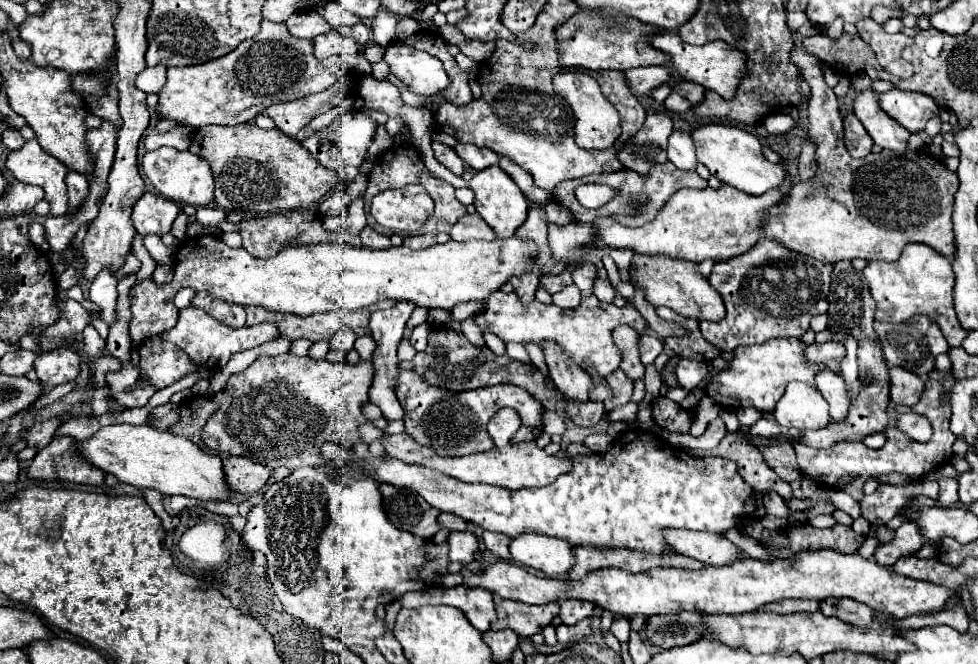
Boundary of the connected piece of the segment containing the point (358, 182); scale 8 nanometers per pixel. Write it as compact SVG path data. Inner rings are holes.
M359 173L354 181L349 183L347 186L346 192L353 200L362 197L368 186L368 176Z

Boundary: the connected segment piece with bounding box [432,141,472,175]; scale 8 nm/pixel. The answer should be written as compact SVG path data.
M434 141L434 143L432 143L432 151L434 151L436 161L442 163L446 169L450 169L454 175L462 175L464 171L472 171L472 167L470 167L468 163L464 163L464 161L456 155L456 151L454 151L452 147Z

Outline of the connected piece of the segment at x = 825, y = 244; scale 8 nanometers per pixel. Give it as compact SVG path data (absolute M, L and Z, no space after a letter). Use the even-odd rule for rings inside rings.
M794 49L790 59L802 71L802 77L808 81L812 89L812 97L808 101L808 135L816 145L818 173L812 181L792 187L784 205L776 205L770 209L768 217L772 219L766 221L762 235L768 239L776 239L790 251L814 257L822 263L838 263L842 259L896 261L908 243L926 243L944 257L952 259L956 253L952 231L954 193L958 191L956 173L950 171L942 161L932 161L932 157L922 151L894 153L884 149L872 155L870 161L852 159L844 145L844 129L842 115L838 111L838 99L834 91L824 83L818 59L804 53L802 49Z

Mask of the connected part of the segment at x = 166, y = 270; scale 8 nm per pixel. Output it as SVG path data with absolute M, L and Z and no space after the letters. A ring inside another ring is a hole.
M158 265L152 274L152 279L159 285L170 282L172 277L173 269L167 265Z

